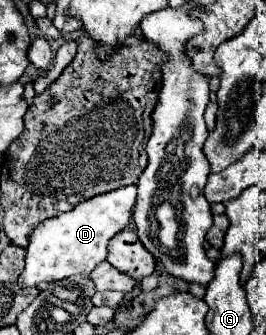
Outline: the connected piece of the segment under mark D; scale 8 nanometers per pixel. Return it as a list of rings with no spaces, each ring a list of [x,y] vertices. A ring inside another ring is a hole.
[[[125,185],[91,197],[79,203],[75,209],[39,223],[29,237],[25,269],[21,271],[17,283],[21,287],[37,287],[39,283],[53,283],[75,273],[91,273],[107,257],[109,239],[129,225],[135,201],[137,185]]]

